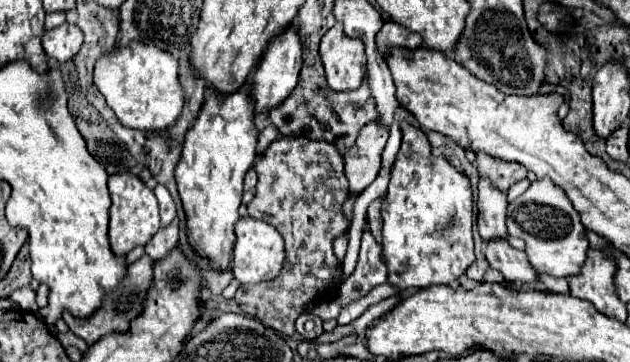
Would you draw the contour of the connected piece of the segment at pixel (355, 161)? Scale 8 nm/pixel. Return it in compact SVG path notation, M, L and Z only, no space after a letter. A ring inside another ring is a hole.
M372 120L360 130L354 146L344 154L346 178L352 194L360 194L370 182L376 180L386 140L388 128L380 120Z

